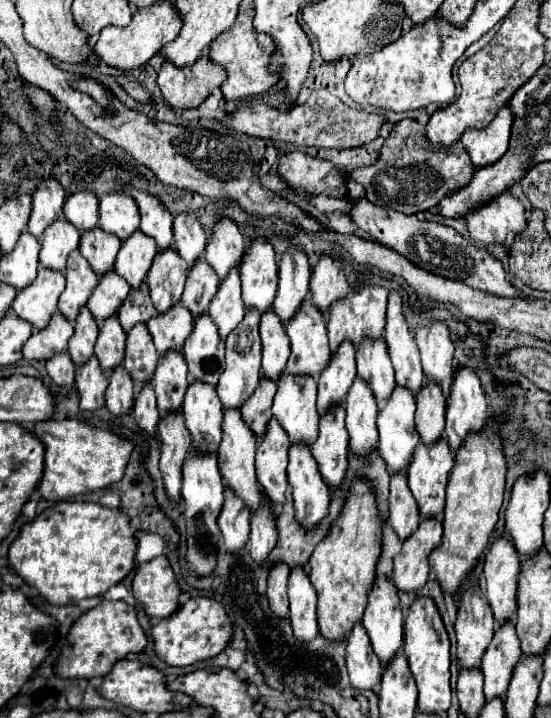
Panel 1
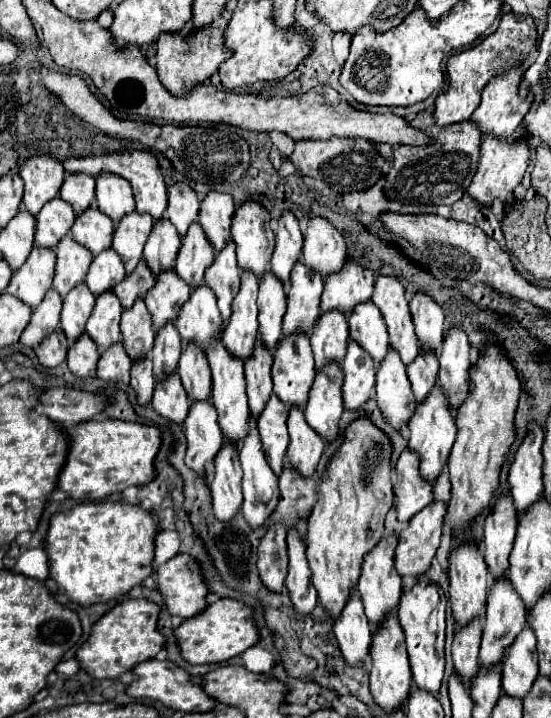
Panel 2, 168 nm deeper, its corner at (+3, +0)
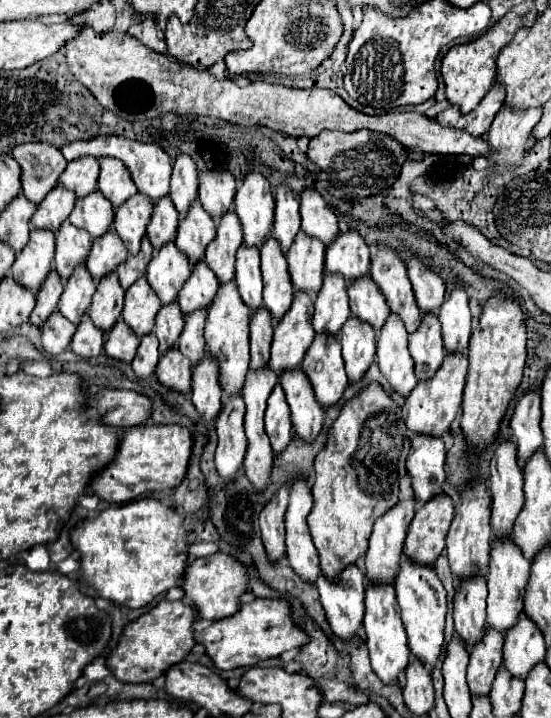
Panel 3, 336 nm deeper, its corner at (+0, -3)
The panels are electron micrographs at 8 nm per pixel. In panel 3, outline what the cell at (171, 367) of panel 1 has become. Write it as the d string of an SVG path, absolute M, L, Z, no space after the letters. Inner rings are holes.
M178 303L162 305L154 325L154 333L160 341L160 355L164 355L168 347L174 347L178 343L182 327L184 327L184 315L180 311L180 305Z

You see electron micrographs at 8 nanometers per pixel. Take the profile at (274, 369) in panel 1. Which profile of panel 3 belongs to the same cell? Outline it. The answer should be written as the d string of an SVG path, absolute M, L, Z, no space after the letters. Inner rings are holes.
M268 237L260 247L262 277L264 277L264 307L272 313L274 323L290 309L294 287L286 267L286 257L274 237Z

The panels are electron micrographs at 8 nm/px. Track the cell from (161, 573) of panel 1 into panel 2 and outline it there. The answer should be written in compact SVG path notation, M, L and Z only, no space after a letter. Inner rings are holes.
M177 554L171 560L167 560L165 564L157 566L157 592L163 596L163 602L165 602L165 606L167 606L171 616L191 618L191 616L199 614L207 606L205 604L205 596L207 596L209 590L201 580L197 562L191 556Z

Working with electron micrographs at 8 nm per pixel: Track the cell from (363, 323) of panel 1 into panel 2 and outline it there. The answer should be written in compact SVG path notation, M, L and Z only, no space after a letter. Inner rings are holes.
M347 260L347 268L325 280L325 290L321 296L321 312L343 312L351 314L355 306L369 302L375 286L375 276L371 270Z

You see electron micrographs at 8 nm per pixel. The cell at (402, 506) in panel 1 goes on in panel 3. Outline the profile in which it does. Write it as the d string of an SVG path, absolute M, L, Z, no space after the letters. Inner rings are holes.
M414 435L406 467L408 473L412 475L412 489L418 499L418 505L442 493L442 483L446 479L444 459L446 447L442 439L430 435Z

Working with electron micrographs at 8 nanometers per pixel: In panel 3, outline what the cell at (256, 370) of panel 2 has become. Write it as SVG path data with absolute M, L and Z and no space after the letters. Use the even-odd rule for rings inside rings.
M260 307L252 313L250 319L250 367L258 369L268 363L270 345L272 345L272 315L266 307Z

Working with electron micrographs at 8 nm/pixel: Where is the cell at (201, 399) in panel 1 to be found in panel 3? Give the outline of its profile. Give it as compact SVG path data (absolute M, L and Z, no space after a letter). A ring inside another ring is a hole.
M206 309L184 315L184 329L178 339L178 347L192 361L192 365L196 365L206 351L204 319L206 319Z

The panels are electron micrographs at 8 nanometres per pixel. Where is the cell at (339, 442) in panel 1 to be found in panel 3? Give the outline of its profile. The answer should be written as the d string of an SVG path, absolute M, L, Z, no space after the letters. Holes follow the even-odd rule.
M316 333L304 355L302 369L312 381L316 399L322 407L330 407L342 397L342 391L348 385L348 377L344 371L338 337Z

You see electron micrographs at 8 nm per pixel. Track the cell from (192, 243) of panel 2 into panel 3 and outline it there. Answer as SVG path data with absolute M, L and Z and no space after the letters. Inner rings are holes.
M194 199L190 203L190 211L178 223L174 243L188 255L190 263L196 263L198 259L202 259L208 243L214 239L214 233L216 221L204 211L202 203Z

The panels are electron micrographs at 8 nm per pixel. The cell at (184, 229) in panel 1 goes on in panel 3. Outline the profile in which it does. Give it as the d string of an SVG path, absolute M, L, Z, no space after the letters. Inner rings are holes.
M178 155L172 167L170 199L180 215L186 215L192 199L198 197L198 167L190 155Z

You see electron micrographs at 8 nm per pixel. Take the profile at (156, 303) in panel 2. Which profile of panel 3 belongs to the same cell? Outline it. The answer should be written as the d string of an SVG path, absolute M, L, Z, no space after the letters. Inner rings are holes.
M164 243L148 263L148 281L162 303L172 303L178 297L182 283L190 277L190 261L176 247L176 243Z

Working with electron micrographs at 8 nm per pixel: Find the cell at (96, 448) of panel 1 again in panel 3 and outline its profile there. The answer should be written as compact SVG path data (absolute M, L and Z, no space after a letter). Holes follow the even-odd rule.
M142 425L132 427L120 441L118 455L102 473L98 473L90 491L100 495L108 503L126 503L140 495L174 489L186 477L194 437L186 427L180 425Z

